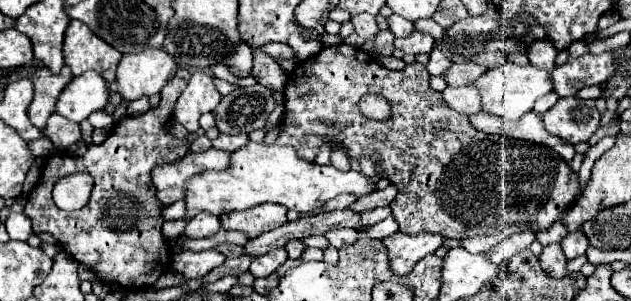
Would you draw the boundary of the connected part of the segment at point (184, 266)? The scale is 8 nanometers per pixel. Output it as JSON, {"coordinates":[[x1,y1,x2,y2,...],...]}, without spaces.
{"coordinates":[[215,248,203,250,203,252,191,252,191,250,173,250,173,262,171,268,181,272,187,280,205,276,213,268,221,266,225,262,225,256,217,252]]}

